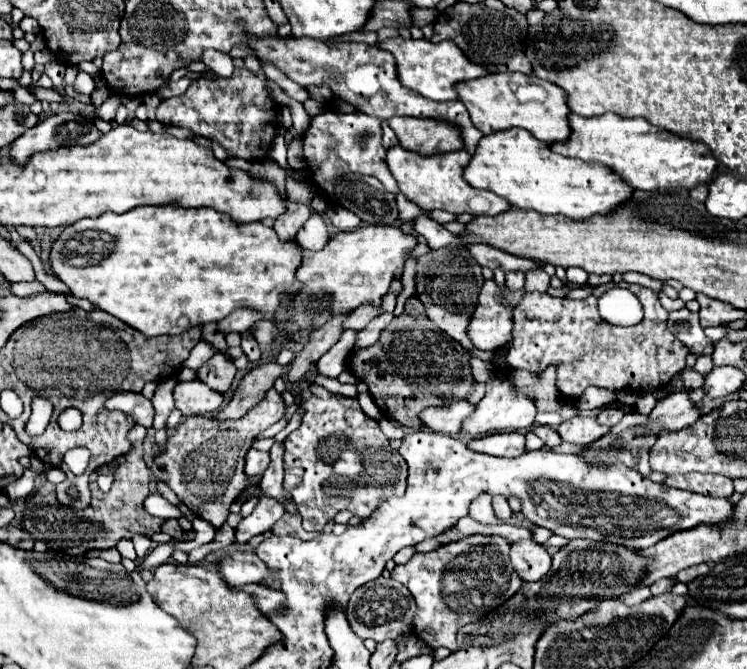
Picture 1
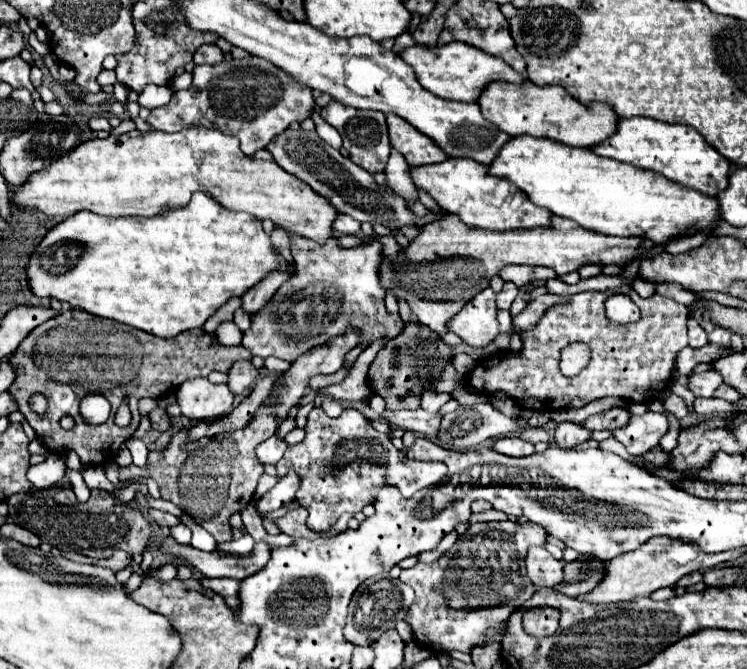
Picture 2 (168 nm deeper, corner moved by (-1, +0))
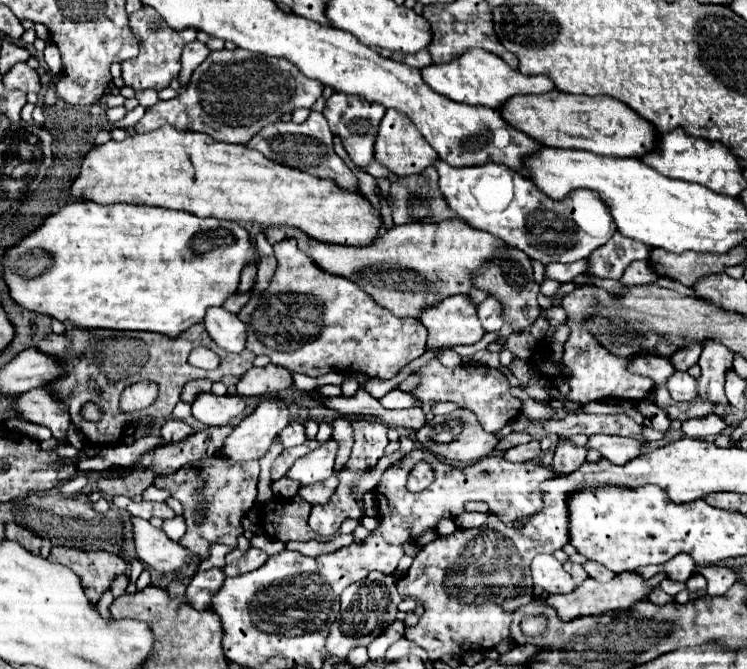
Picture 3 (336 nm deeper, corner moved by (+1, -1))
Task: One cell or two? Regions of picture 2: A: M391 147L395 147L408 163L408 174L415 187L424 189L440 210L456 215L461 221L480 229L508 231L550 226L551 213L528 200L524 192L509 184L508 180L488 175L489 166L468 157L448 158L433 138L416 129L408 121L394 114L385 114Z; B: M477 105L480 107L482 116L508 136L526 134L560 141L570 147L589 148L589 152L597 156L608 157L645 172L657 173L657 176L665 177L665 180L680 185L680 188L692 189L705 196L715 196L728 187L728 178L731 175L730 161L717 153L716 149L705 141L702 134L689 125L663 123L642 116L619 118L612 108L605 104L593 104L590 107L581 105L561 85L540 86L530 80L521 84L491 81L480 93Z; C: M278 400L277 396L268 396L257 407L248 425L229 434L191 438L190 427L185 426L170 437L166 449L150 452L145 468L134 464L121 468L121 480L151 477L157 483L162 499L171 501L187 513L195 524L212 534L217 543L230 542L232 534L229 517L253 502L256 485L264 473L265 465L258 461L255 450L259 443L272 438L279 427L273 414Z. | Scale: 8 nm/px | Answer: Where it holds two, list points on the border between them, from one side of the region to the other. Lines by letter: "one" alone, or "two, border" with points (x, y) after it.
A: two, border (448, 158), (439, 162), (409, 167)
B: two, border (619, 118), (615, 122), (612, 134), (588, 147)
C: one

